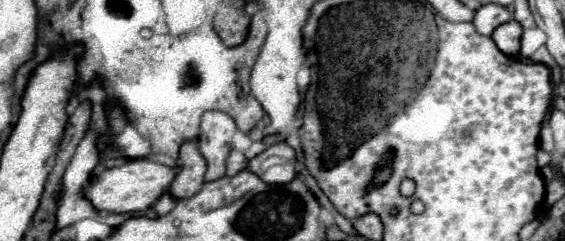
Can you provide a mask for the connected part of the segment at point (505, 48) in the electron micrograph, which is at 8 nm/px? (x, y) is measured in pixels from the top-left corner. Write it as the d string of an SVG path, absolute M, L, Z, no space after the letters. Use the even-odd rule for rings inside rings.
M508 21L508 23L494 29L492 41L496 43L496 47L504 55L518 55L518 51L520 51L520 35L522 35L520 23Z

